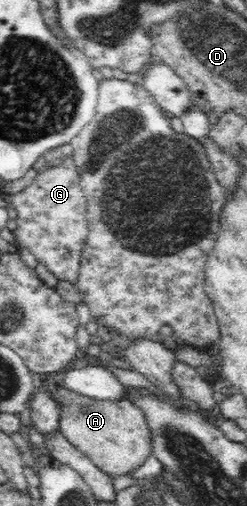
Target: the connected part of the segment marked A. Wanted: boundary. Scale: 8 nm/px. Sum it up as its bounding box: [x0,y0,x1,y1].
[59,388,151,477]

